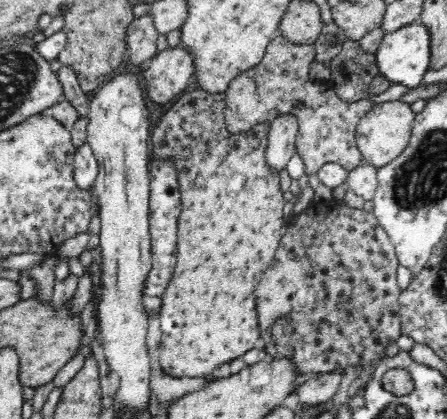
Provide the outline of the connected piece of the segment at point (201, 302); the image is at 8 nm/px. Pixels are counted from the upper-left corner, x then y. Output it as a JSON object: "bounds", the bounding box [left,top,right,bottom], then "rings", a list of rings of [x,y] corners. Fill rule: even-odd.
{"bounds":[152,87,285,378],"rings":[[[197,87],[191,92],[182,92],[178,100],[166,111],[160,118],[160,121],[153,127],[152,132],[152,158],[154,159],[172,159],[178,171],[178,183],[180,183],[180,193],[182,193],[182,211],[178,220],[177,232],[177,250],[176,250],[176,270],[170,286],[164,290],[161,296],[162,308],[159,310],[159,330],[160,342],[158,344],[159,363],[162,372],[170,377],[182,378],[200,378],[211,375],[218,365],[225,362],[231,362],[235,358],[246,354],[253,349],[260,338],[260,327],[258,324],[258,313],[256,312],[256,295],[255,290],[262,273],[274,258],[275,250],[280,244],[282,232],[280,228],[284,226],[284,205],[285,200],[280,189],[280,175],[270,165],[266,163],[266,148],[268,146],[268,130],[270,123],[262,123],[253,126],[246,132],[232,134],[228,131],[225,123],[225,103],[223,93],[210,93]]]}

